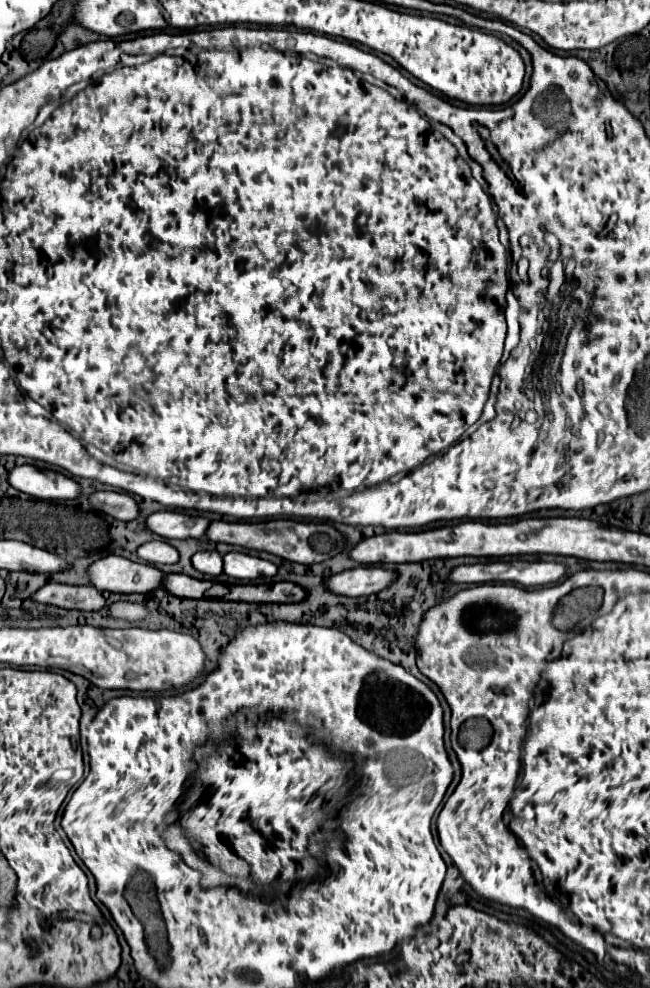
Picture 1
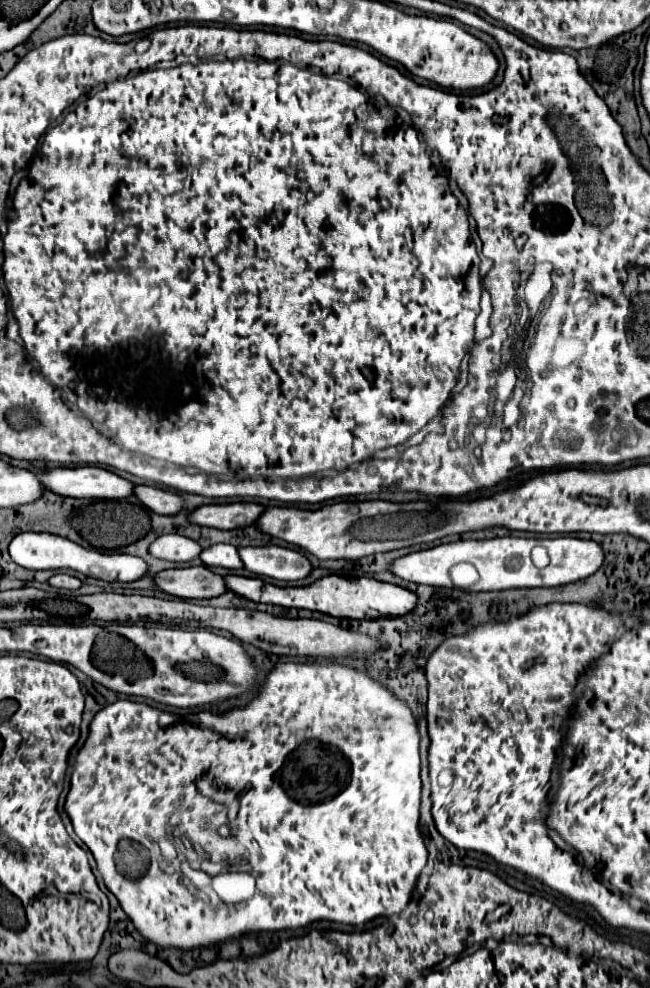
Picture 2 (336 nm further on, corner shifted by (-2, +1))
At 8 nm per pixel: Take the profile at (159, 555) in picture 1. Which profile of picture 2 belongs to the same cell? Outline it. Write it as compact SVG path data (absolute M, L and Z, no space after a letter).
M164 534L150 544L150 554L170 562L190 562L202 552L200 544L180 534Z

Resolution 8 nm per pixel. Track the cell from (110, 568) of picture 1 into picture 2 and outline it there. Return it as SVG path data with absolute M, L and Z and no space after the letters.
M206 566L164 570L156 574L156 586L178 598L214 598L228 592L224 576L210 572Z

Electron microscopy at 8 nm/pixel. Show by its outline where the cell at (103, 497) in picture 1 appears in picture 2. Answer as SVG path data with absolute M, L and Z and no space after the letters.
M136 486L134 494L148 510L152 510L156 514L176 514L184 506L184 500L180 494L162 490L156 486Z

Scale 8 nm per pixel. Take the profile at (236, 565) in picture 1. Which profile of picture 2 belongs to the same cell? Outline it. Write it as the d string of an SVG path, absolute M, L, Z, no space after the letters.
M258 546L240 548L240 558L244 568L258 576L268 576L284 582L302 580L312 572L310 560L298 550L286 546Z

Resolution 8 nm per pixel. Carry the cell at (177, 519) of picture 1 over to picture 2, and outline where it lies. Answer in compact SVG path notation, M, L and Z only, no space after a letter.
M226 502L226 504L206 504L196 508L190 518L200 526L234 530L252 526L264 512L262 504L256 502Z

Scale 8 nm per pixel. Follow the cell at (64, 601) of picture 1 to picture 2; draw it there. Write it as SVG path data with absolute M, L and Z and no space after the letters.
M54 574L48 580L48 584L54 586L54 588L64 588L64 590L78 590L82 586L82 582L76 576L70 576L70 574Z

